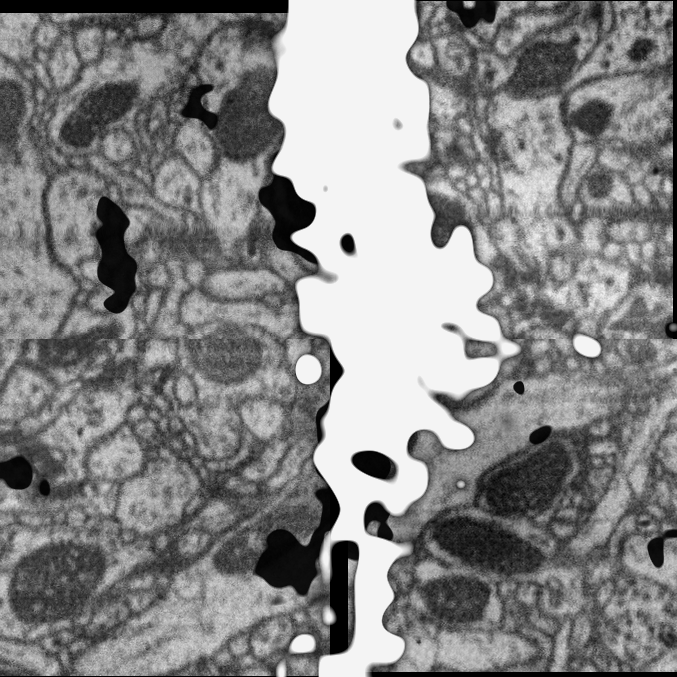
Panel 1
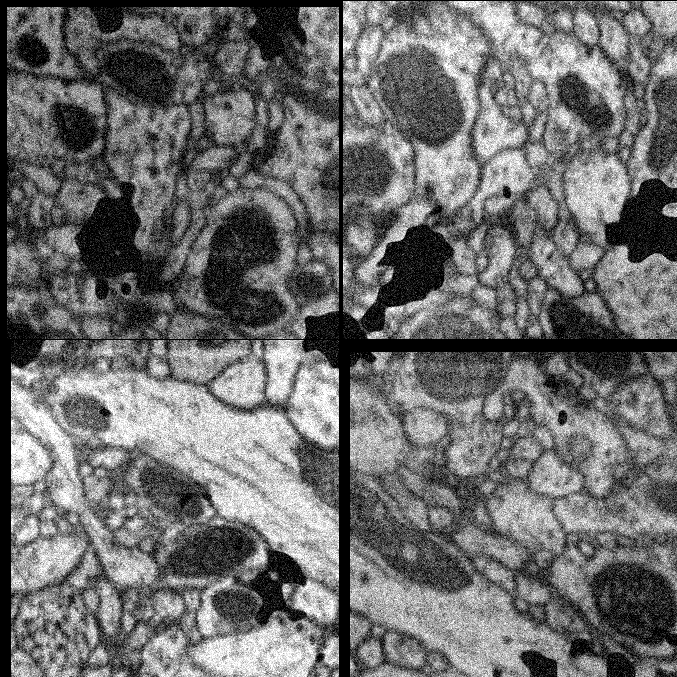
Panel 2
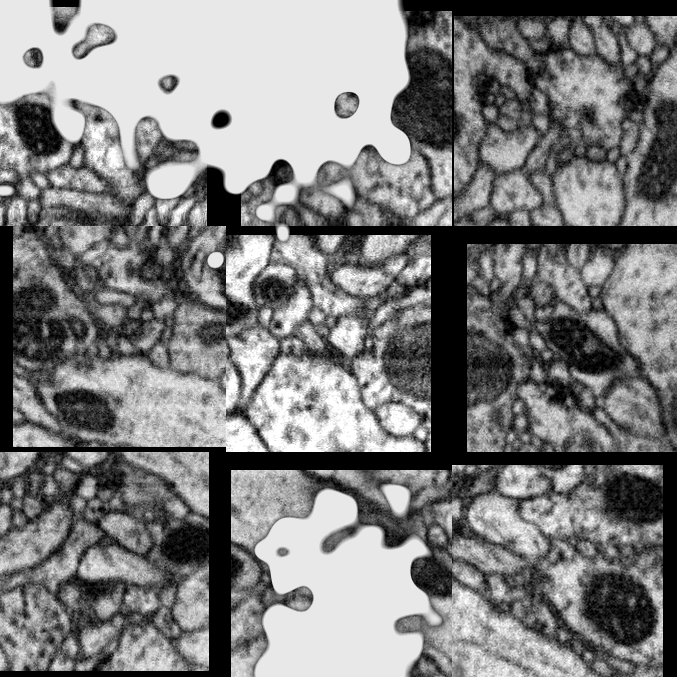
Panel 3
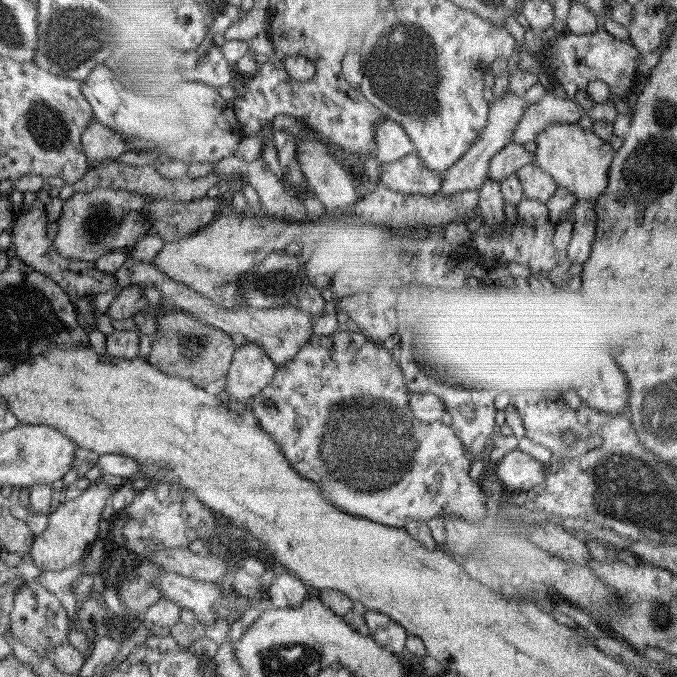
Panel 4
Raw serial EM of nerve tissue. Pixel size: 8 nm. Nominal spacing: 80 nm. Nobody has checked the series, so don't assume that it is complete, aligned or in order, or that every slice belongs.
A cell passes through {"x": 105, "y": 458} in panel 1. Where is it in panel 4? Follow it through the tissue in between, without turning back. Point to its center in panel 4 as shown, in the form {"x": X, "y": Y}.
{"x": 519, "y": 471}

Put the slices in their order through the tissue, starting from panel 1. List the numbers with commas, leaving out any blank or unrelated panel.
1, 2, 3, 4

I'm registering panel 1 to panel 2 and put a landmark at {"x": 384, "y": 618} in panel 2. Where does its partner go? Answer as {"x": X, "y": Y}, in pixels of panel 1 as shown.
{"x": 294, "y": 604}

